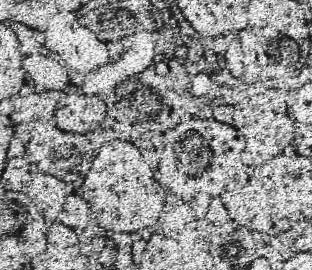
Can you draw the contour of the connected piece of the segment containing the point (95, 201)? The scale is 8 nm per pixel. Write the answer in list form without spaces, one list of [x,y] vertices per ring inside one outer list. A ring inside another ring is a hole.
[[[122,140],[108,142],[98,150],[90,172],[82,182],[82,198],[90,204],[94,220],[112,234],[132,234],[156,224],[166,206],[164,190],[154,180],[152,172],[142,164],[140,150]]]

